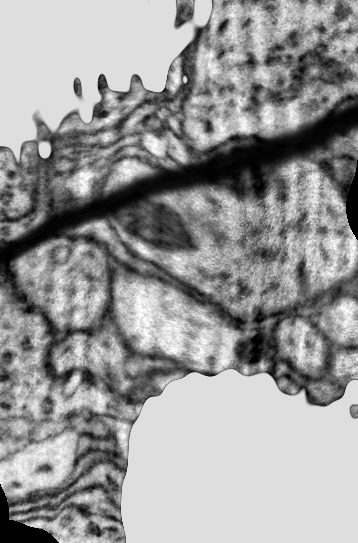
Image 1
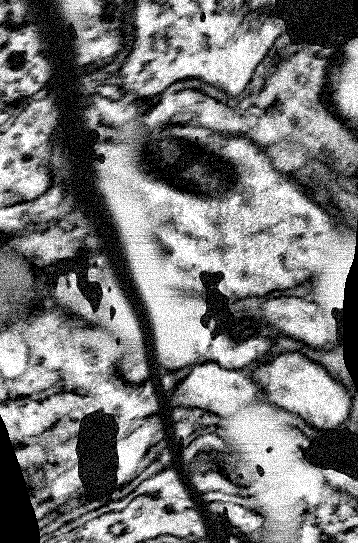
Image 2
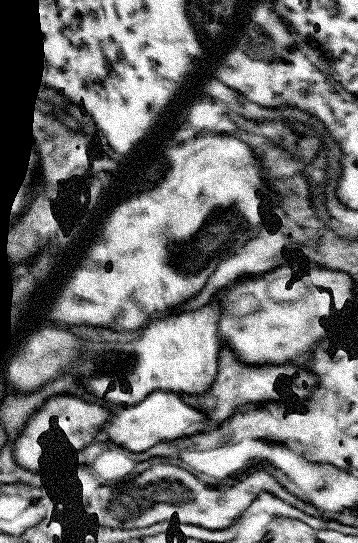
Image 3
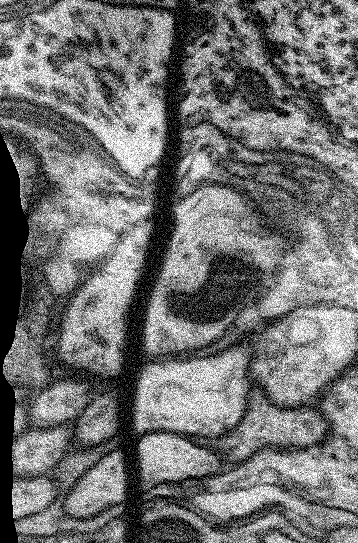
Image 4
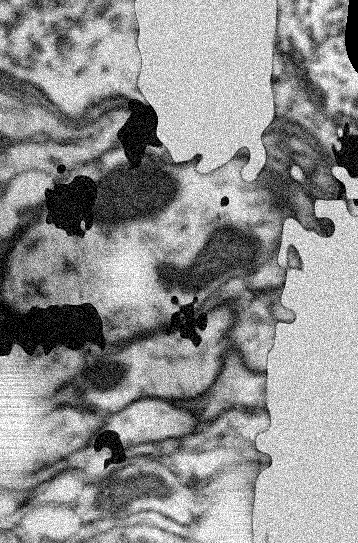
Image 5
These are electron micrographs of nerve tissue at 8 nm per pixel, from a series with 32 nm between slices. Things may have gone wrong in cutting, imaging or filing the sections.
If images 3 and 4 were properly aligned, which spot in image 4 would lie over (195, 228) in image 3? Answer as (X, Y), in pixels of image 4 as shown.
(201, 282)

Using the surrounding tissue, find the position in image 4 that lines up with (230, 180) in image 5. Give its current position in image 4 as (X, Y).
(218, 208)

